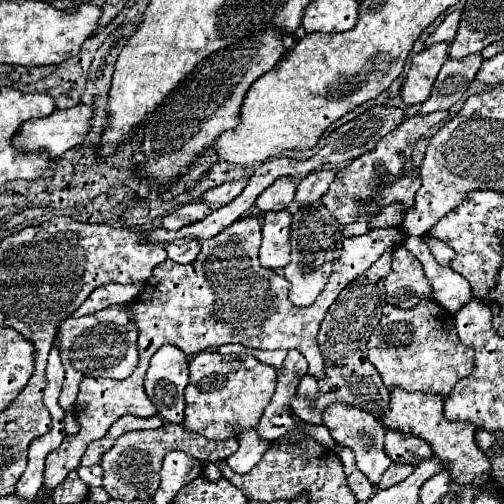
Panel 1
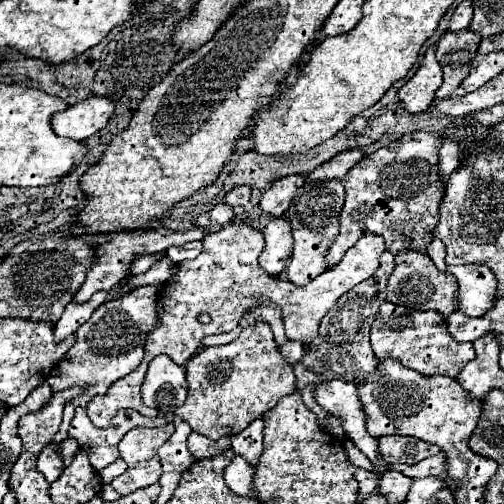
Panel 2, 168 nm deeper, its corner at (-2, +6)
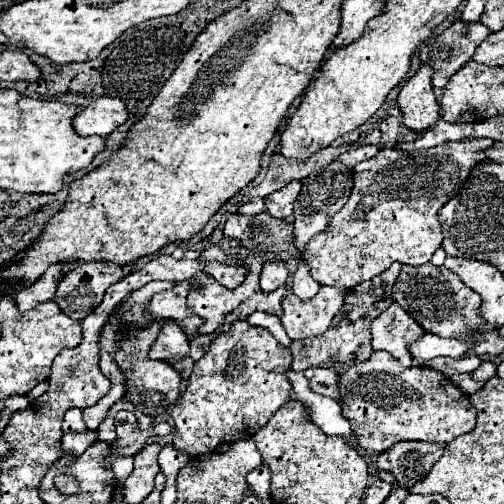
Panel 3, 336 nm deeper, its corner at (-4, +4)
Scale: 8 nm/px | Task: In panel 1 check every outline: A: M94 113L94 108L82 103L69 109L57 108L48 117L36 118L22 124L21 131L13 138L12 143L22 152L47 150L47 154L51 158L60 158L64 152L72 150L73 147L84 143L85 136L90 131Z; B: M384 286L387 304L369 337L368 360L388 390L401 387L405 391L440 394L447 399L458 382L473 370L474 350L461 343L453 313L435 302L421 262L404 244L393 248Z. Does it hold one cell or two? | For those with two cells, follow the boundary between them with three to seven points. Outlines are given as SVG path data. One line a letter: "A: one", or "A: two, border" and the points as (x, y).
A: one
B: two, border (434, 301), (424, 298), (418, 304), (408, 309), (387, 304)

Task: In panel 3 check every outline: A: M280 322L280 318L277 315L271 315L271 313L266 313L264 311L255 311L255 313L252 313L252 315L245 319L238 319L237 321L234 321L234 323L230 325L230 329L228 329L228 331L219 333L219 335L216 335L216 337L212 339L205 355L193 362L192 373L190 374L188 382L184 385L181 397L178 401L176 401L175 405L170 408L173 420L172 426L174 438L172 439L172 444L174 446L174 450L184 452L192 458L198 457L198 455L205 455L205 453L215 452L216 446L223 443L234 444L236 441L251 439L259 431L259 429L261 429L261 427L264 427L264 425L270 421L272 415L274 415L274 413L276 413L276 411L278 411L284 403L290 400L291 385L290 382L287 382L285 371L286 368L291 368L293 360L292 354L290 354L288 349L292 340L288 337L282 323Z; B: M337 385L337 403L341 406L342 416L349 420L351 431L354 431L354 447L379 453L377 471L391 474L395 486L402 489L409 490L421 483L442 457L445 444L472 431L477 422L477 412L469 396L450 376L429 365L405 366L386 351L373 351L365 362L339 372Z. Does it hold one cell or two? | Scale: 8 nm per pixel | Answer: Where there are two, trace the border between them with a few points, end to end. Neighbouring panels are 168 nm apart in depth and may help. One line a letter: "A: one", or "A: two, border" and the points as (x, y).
A: two, border (244, 319), (254, 326), (263, 327), (287, 347)
B: two, border (444, 444), (437, 441), (398, 440), (392, 446), (379, 453)

